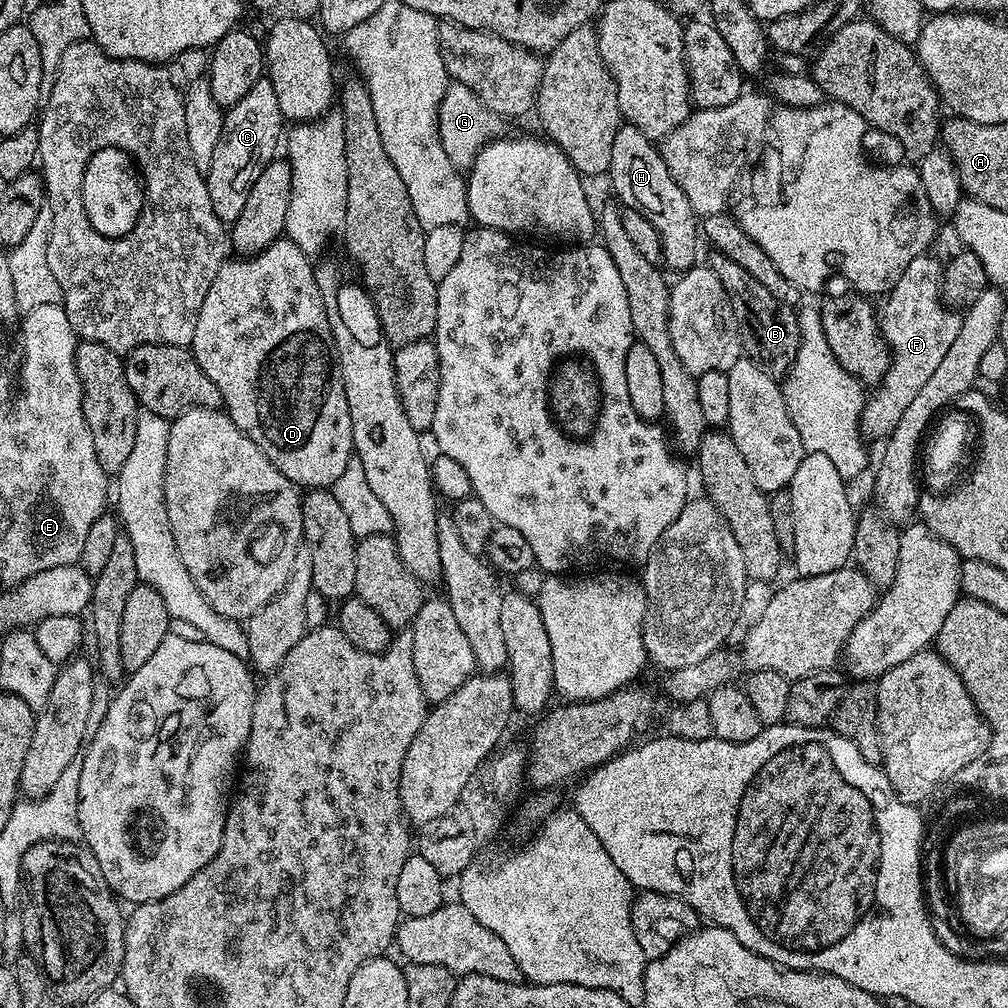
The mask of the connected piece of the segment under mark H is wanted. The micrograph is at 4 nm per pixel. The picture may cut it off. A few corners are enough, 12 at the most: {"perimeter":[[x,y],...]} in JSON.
{"perimeter":[[625,123],[606,176],[660,235],[663,263],[697,263],[697,214],[659,147]]}

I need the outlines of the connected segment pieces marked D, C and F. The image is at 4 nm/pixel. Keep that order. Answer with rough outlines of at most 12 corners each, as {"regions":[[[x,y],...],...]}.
{"regions":[[[310,257],[225,259],[192,356],[290,482],[331,489],[350,406]],[[261,78],[227,109],[206,173],[225,226],[277,159],[286,121]],[[932,254],[906,266],[884,309],[890,359],[860,431],[883,441],[958,338]]]}

